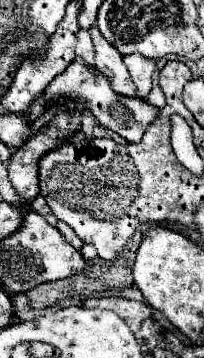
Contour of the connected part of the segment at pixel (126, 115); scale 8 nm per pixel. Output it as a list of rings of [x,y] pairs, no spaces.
[[[82,60],[78,62],[72,62],[62,74],[58,74],[50,86],[46,88],[44,92],[44,102],[50,104],[50,102],[56,102],[56,98],[62,96],[62,98],[68,98],[68,100],[74,100],[74,102],[80,102],[80,106],[90,112],[104,128],[120,134],[122,138],[126,138],[128,142],[140,142],[142,140],[142,134],[146,130],[148,124],[154,122],[154,118],[158,116],[158,108],[146,104],[146,100],[140,100],[140,98],[128,98],[128,96],[118,96],[112,88],[110,88],[110,82],[102,76],[102,74],[94,74],[86,68],[86,64]]]

